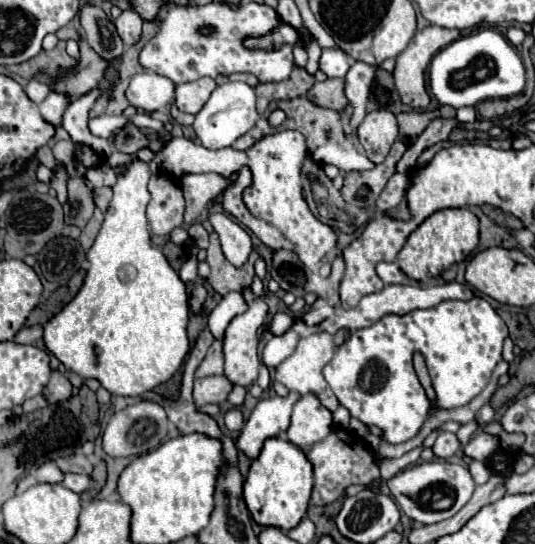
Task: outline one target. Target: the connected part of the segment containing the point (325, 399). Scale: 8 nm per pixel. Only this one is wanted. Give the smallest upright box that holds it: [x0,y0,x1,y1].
[275,332,339,412]

